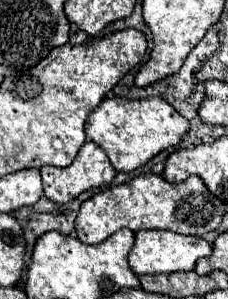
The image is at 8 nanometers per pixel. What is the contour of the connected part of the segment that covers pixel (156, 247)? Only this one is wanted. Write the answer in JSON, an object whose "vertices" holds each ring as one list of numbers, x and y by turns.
{"vertices":[[140,230,136,232,136,242,128,254,128,264,136,276,142,274,168,274,178,270,194,270,196,262,212,252,212,246,198,236,182,236,166,230]]}

